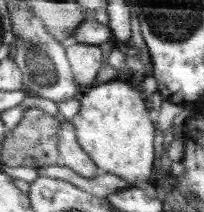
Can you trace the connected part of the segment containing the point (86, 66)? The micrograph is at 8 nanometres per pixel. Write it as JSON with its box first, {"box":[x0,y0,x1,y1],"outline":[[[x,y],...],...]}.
{"box":[66,43,101,88],"outline":[[[75,43],[66,48],[66,57],[70,62],[74,79],[79,88],[91,84],[101,68],[101,48],[87,43]]]}

